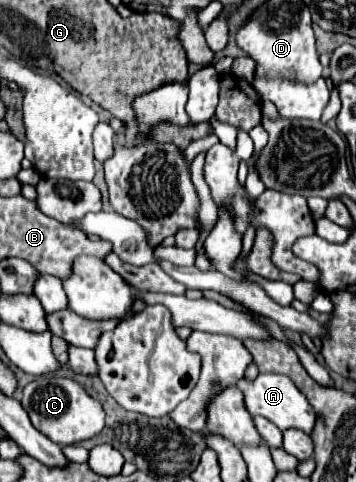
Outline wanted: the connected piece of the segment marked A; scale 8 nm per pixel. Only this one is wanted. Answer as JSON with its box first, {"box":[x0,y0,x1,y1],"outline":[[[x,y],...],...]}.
{"box":[237,373,317,435],"outline":[[[259,373],[259,377],[249,383],[241,379],[237,387],[245,395],[245,405],[251,415],[261,415],[267,417],[271,423],[275,423],[281,431],[285,429],[301,429],[303,433],[311,435],[313,425],[317,421],[317,415],[313,413],[313,407],[309,407],[307,397],[293,385],[293,381],[285,375],[275,375],[275,373]]]}

